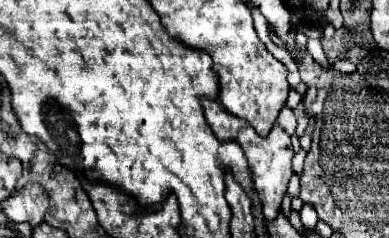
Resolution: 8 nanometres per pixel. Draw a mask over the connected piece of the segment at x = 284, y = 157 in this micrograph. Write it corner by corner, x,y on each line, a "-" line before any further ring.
201,99
201,103
205,107
205,117
207,117
213,133
217,135
217,139
221,139
221,141
235,139
243,147
245,157
249,161
249,167
253,171
255,189
263,201
263,215
267,221
273,221
281,211
281,201
287,193
287,185
289,185
289,179
293,175
291,159
293,159
295,151
291,145
291,137
279,125
275,125
267,137
259,137
253,131
253,127
249,127
249,123
245,123
245,119
231,115
229,111
225,111
225,107
221,107
221,103
211,101
211,99

